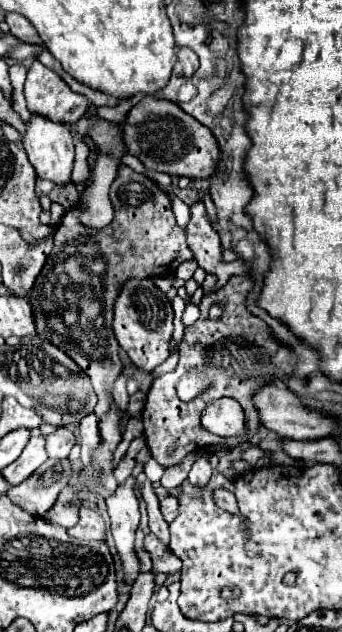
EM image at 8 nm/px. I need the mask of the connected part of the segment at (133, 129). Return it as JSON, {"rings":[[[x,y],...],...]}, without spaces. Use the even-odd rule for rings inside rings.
{"rings":[[[144,97],[138,105],[134,105],[124,123],[124,141],[128,151],[138,157],[146,169],[162,171],[168,175],[208,179],[218,163],[218,143],[210,129],[202,127],[202,123],[166,99]]]}

